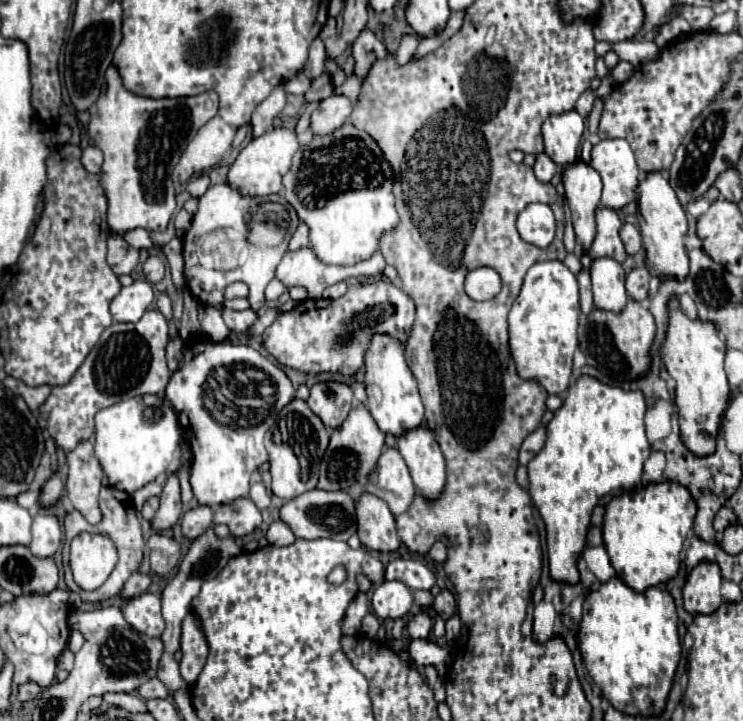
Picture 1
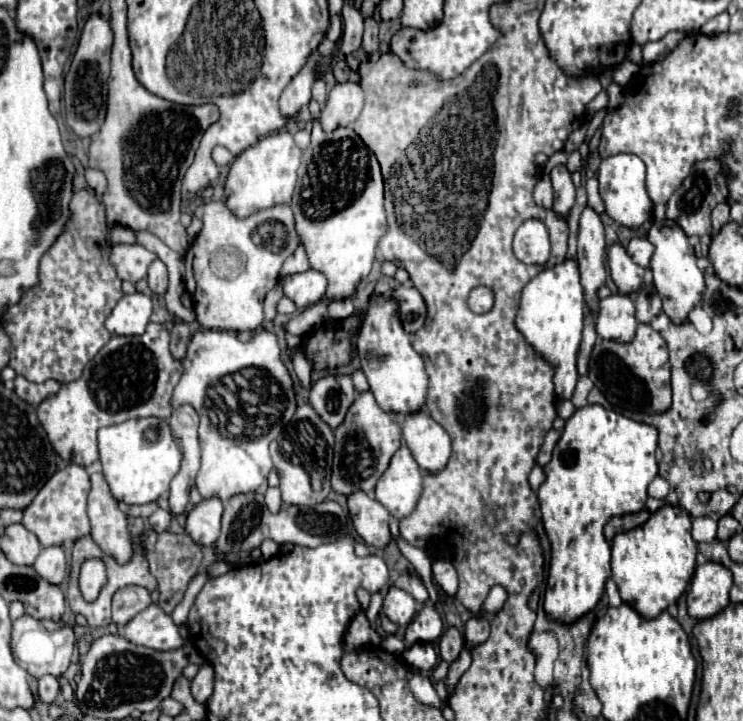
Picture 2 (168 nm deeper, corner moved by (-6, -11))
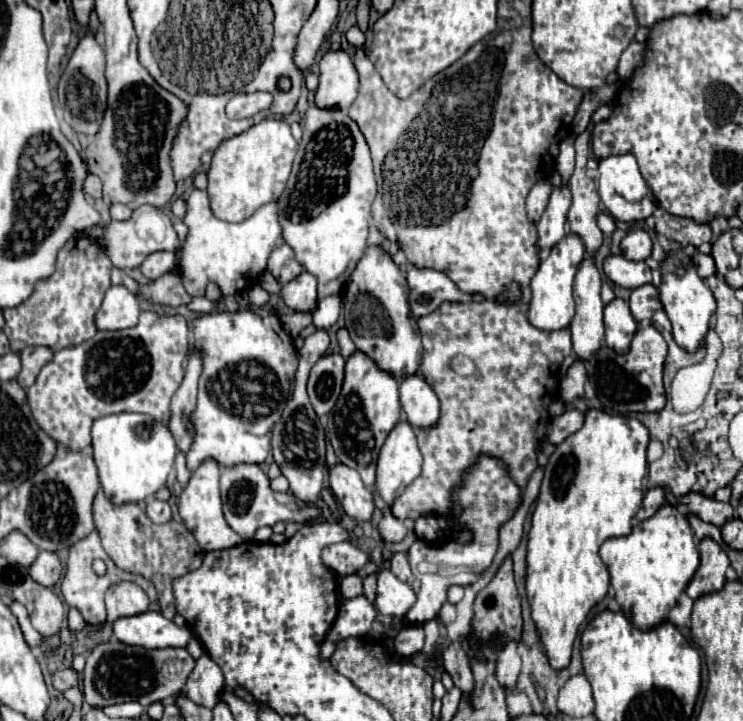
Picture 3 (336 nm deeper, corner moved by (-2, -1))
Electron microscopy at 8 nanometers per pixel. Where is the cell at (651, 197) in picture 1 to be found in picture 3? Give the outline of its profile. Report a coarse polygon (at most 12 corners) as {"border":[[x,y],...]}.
{"border":[[683,252],[661,264],[673,338],[695,352],[715,298]]}

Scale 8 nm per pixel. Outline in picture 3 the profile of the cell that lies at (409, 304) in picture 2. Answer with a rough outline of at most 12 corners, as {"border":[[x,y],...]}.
{"border":[[433,268],[407,272],[415,318],[443,302],[469,302],[451,278]]}

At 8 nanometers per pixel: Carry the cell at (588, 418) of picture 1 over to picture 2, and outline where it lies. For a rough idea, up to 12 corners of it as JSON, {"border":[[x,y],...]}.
{"border":[[599,404],[567,420],[537,496],[545,612],[611,576],[603,526],[645,508],[657,428]]}

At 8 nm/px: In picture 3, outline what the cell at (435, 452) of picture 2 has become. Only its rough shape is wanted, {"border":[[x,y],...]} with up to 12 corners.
{"border":[[421,374],[399,384],[401,408],[415,428],[439,420],[439,398]]}

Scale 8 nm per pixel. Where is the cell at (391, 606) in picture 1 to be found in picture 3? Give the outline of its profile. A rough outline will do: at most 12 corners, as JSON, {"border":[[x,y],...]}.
{"border":[[383,570],[375,606],[385,616],[405,616],[415,592]]}

